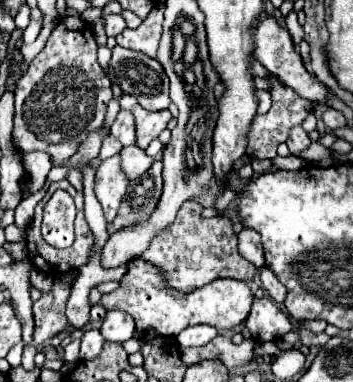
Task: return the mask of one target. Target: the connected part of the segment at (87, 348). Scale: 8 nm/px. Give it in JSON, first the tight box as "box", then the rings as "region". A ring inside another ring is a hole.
{"box":[80,328,104,360],"region":[[[90,328],[84,332],[82,336],[82,344],[80,344],[80,358],[82,360],[90,360],[92,356],[96,356],[96,352],[102,350],[102,344],[104,344],[104,336],[100,334],[98,328]]]}

